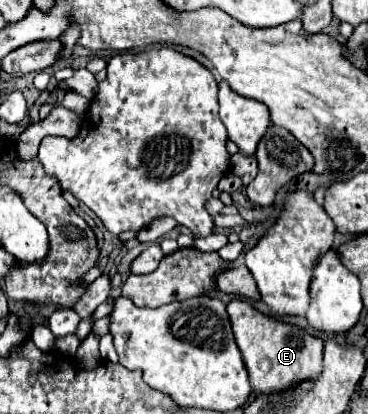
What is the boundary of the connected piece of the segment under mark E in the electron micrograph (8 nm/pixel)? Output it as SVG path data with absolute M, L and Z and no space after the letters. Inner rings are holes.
M230 300L226 310L230 314L236 344L244 356L250 374L250 384L256 394L282 392L298 380L316 378L316 374L322 372L322 338L316 338L294 324L286 324L276 318L264 316L248 300Z

